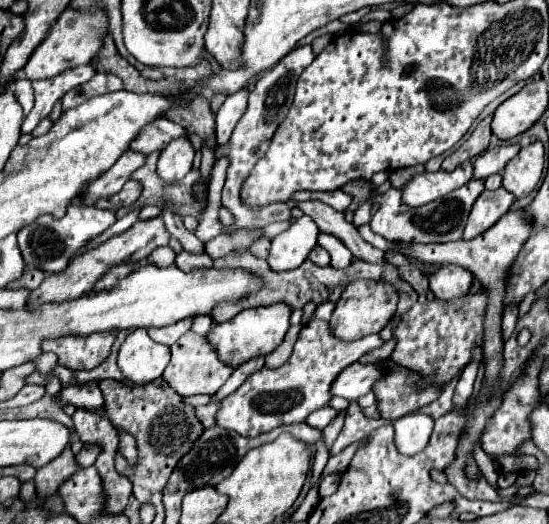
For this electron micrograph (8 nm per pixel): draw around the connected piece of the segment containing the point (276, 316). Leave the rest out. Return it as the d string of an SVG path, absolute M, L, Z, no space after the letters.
M276 302L270 306L260 306L260 308L250 308L250 310L240 312L230 322L216 324L212 328L212 332L208 334L208 340L212 340L212 344L216 344L218 356L226 364L232 364L232 368L236 368L250 358L270 354L274 348L278 348L284 340L288 326L290 326L290 314L292 314L292 308L288 308L288 304L284 304L284 302Z

